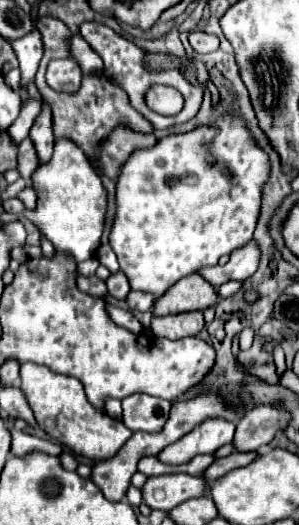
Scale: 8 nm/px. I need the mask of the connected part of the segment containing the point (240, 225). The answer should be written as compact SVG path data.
M225 111L213 123L199 125L189 133L161 137L151 151L135 151L119 171L115 219L109 233L109 243L131 289L161 297L181 277L199 267L217 265L221 255L231 255L235 247L243 247L253 237L267 179L269 155L259 147L247 121L235 111Z

